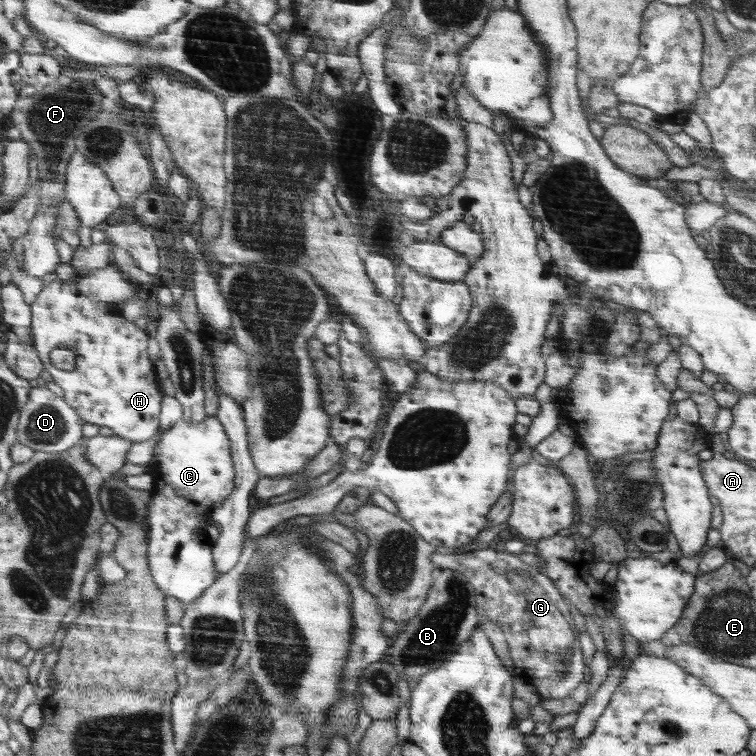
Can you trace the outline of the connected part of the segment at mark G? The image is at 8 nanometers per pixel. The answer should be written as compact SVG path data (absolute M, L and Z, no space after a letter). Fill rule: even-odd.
M499 544L464 554L437 554L430 557L437 571L450 568L468 578L475 588L476 610L481 619L498 625L510 648L514 674L525 680L541 699L560 699L570 696L584 679L582 653L574 650L578 639L566 619L569 606L554 588L552 580L542 574L541 568L520 562L515 554L503 550Z

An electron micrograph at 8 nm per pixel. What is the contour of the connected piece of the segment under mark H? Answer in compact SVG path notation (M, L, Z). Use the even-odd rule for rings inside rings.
M59 281L51 288L46 288L32 304L33 334L38 353L44 361L47 371L54 381L65 391L67 400L80 417L92 424L108 426L122 438L132 442L144 442L154 438L162 428L160 416L163 412L164 393L160 390L161 379L156 373L156 366L150 360L148 344L150 336L146 330L137 328L136 323L124 316L110 312L110 304L98 303L92 298L83 296L79 282ZM56 348L64 348L76 354L76 368L72 371L60 370L52 364L50 354Z

